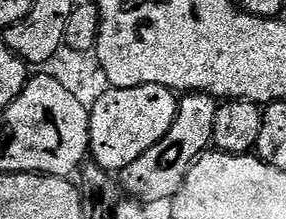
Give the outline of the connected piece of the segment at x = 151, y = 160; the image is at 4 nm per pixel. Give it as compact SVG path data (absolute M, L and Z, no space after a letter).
M209 93L184 94L177 107L175 123L171 123L171 131L167 131L167 135L163 135L163 139L159 139L159 143L155 143L155 147L151 147L151 151L139 155L139 159L135 159L135 163L120 170L119 180L125 186L125 192L142 203L176 197L193 164L213 144L218 104L218 98Z

